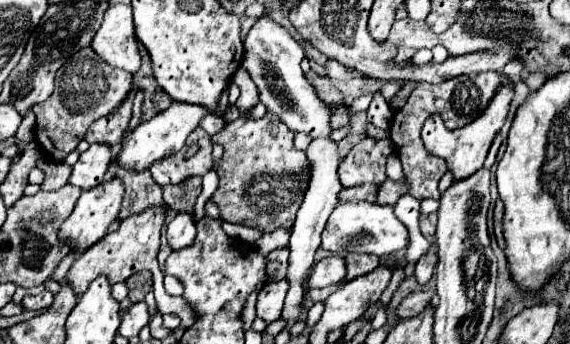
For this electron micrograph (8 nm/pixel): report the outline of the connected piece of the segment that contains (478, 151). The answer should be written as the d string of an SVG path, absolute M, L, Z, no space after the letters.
M503 82L499 94L493 98L493 104L489 104L489 110L485 110L485 114L481 114L481 118L475 118L469 126L463 126L459 130L447 130L444 122L441 122L441 118L437 118L437 114L433 114L433 118L427 118L427 122L423 126L425 148L431 154L435 154L447 162L447 170L453 174L455 182L469 178L471 174L475 174L483 166L483 160L491 148L495 134L501 130L501 126L507 118L511 98L513 98L513 86Z

